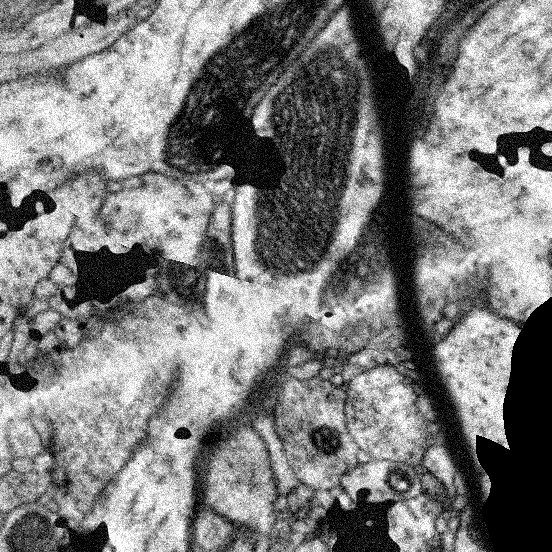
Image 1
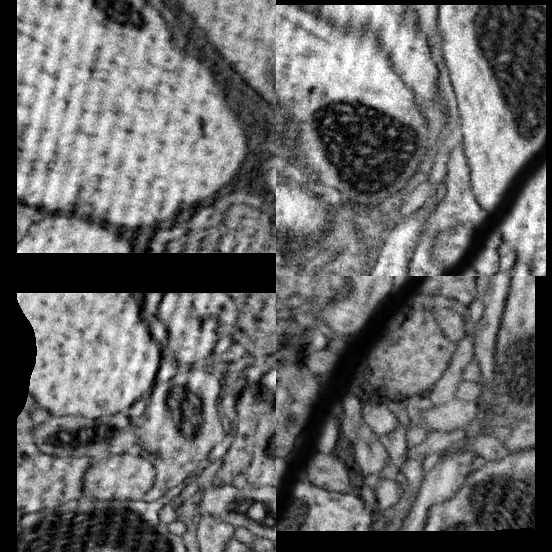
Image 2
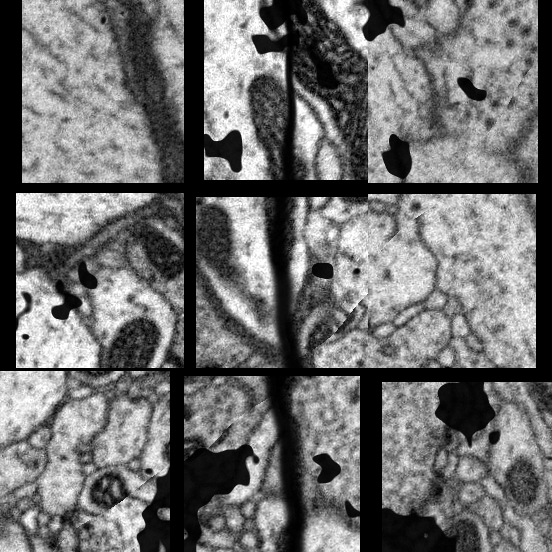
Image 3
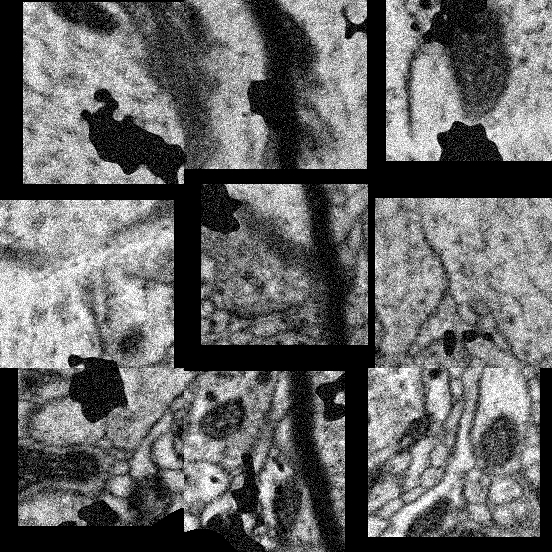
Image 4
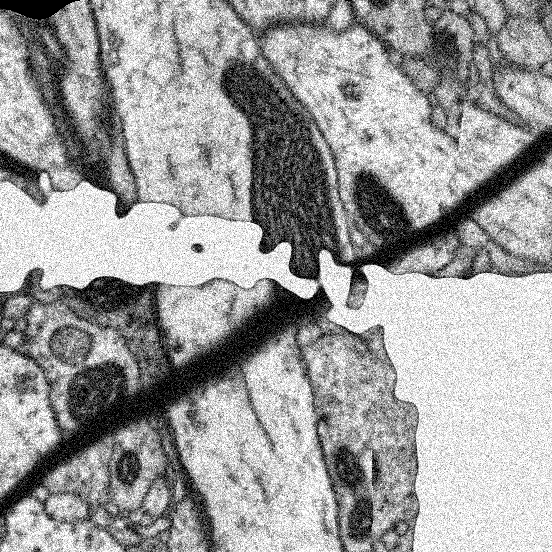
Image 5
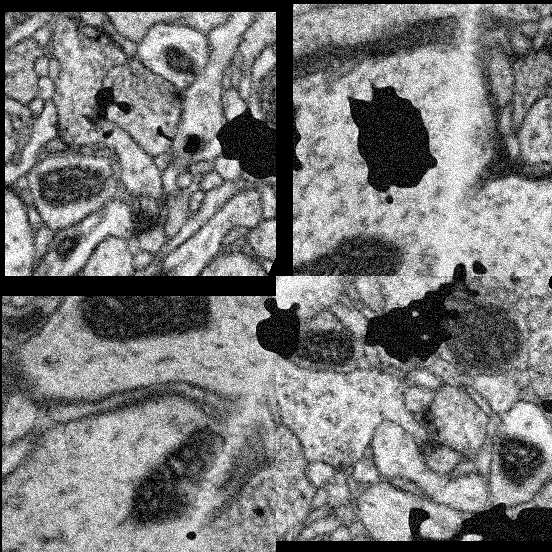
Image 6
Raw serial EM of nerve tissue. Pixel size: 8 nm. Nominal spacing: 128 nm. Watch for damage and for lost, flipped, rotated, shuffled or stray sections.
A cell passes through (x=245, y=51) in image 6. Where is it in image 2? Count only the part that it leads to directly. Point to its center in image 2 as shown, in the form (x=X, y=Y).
(x=324, y=470)

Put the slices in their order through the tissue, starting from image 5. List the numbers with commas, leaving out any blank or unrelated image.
5, 1, 3, 4, 2, 6

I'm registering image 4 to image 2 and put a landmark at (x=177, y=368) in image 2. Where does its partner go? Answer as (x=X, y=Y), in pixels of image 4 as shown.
(x=135, y=361)

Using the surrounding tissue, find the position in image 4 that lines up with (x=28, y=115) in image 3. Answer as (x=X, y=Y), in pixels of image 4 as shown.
(x=28, y=109)

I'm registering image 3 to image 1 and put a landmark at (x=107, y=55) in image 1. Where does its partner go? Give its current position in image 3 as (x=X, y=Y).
(x=427, y=76)

